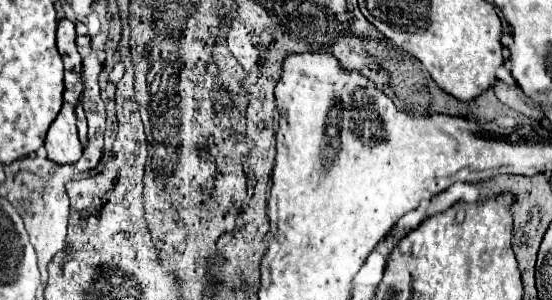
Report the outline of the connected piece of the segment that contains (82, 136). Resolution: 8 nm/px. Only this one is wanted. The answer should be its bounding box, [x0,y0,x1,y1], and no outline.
[75,102,87,144]

